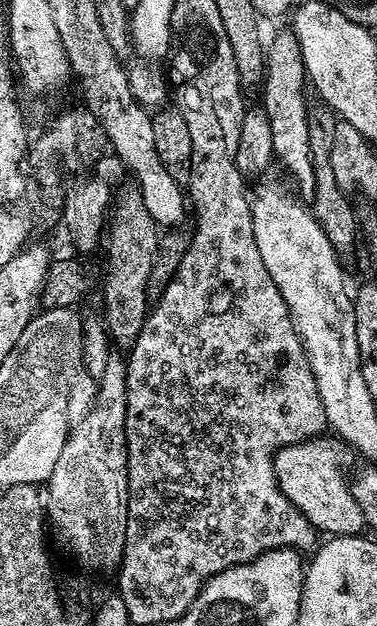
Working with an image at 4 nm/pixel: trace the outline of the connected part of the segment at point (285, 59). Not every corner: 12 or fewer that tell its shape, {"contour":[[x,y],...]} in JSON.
{"contour":[[290,30],[266,48],[262,107],[273,157],[299,199],[314,194],[302,50]]}

